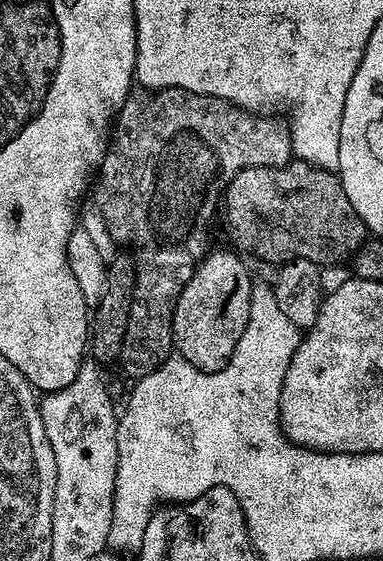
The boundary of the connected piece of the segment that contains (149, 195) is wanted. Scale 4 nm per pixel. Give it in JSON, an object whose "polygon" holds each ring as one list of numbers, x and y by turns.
{"polygon":[[141,88,131,89,130,95,126,98,126,103,118,110,118,116,114,119,113,127,110,131,110,144,106,147,106,155,102,165,98,167,96,175,96,185,94,190,94,202,98,205,98,214,102,217,102,222,106,225,106,230,110,233,110,238,114,242,119,242,122,246,134,250,132,257,134,260,134,275,136,284,134,285,134,299,130,305,130,315,128,316,128,332,124,332,124,344,122,345,122,357,120,367,131,380,137,380,148,376,151,372,161,368,162,362,171,357,174,344,174,333,172,332,172,320,174,319,174,309,176,300,180,296,182,289,188,284,188,280,194,274,194,269,198,263,206,257,210,246,210,221,214,218,214,213,219,213,220,203,224,198,224,191,230,185,230,181,244,168,256,168,257,166,284,166,291,161,291,141,290,128,285,121,277,122,274,116,255,116,247,112,233,102,226,102,223,98,213,98,203,94,193,94,187,90,144,90]]}

